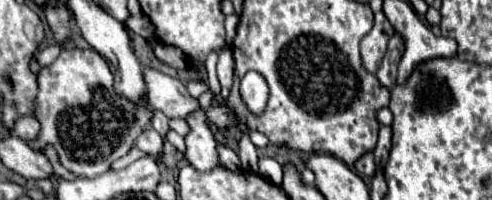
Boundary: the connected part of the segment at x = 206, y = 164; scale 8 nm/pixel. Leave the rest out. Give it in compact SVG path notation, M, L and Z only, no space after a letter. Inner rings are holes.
M204 92L198 98L200 110L188 114L186 122L190 126L190 132L186 134L186 158L188 162L200 170L212 170L218 166L218 152L216 152L216 140L212 136L212 130L208 128L204 110L212 104L212 92Z

